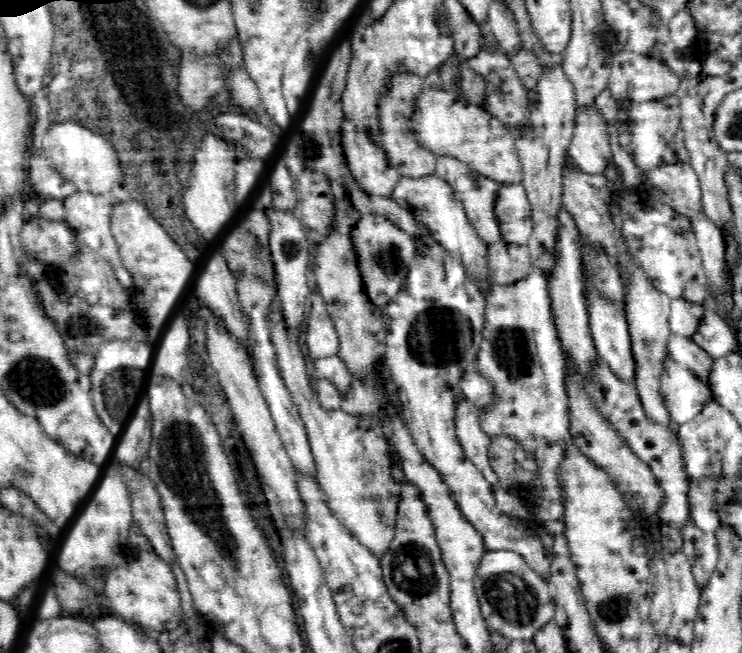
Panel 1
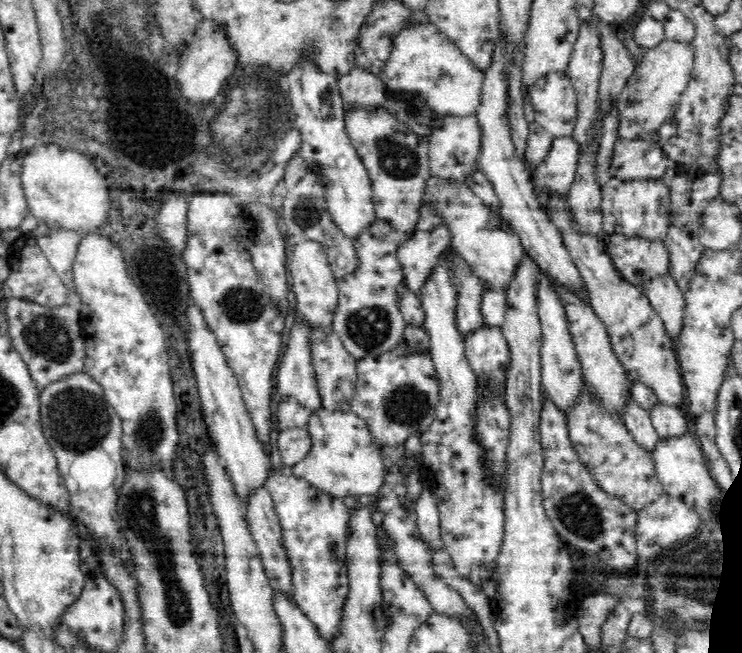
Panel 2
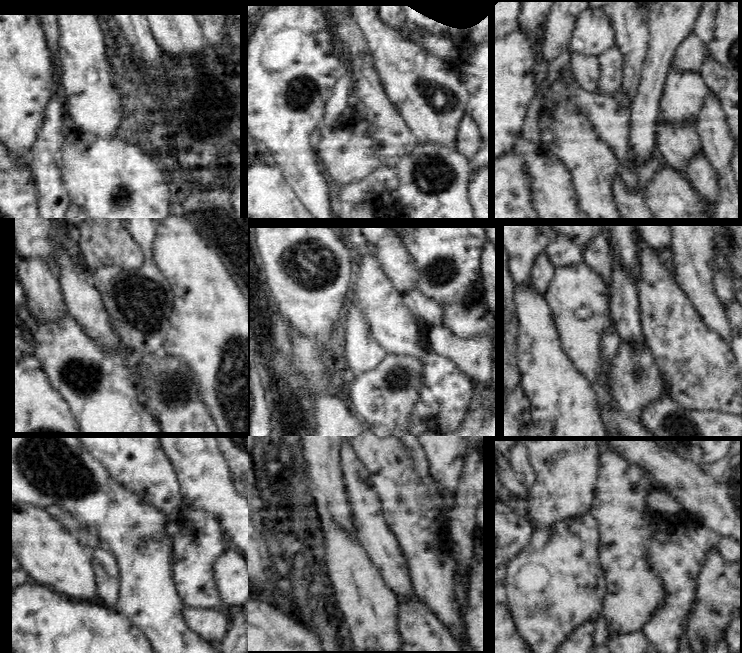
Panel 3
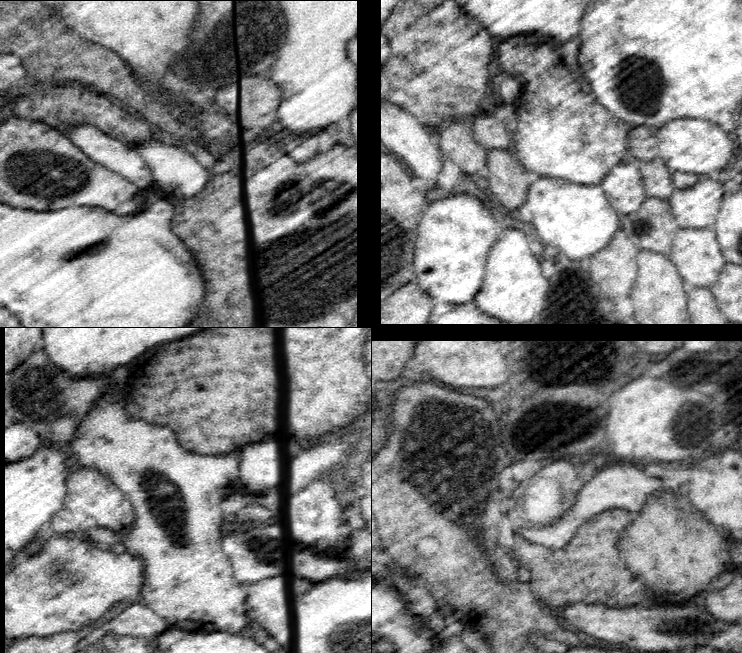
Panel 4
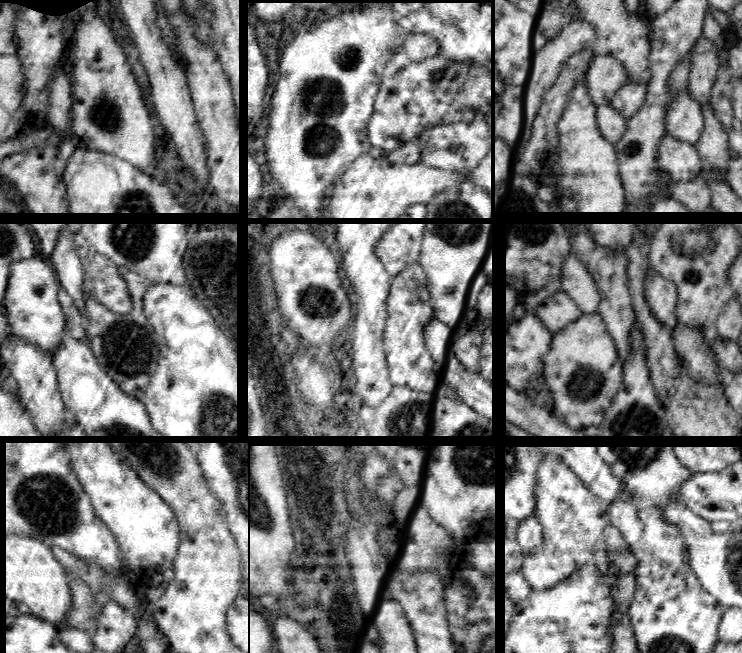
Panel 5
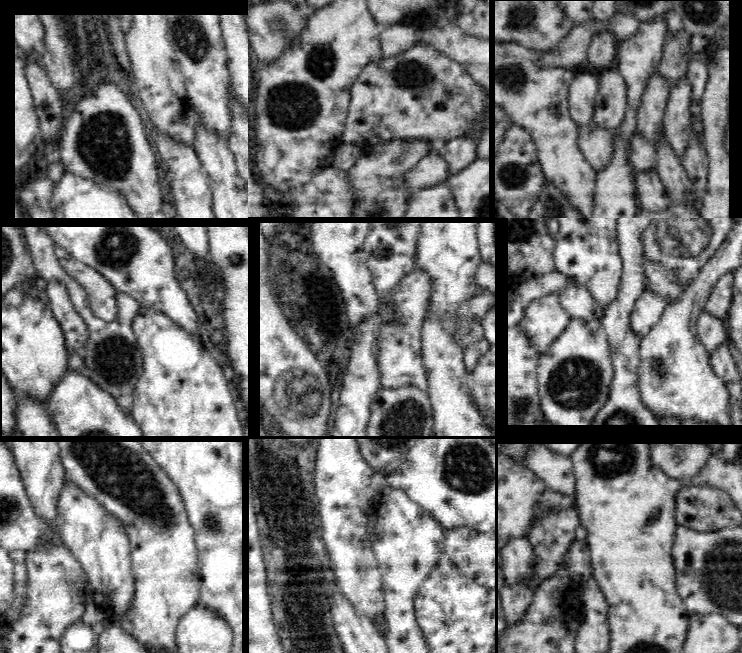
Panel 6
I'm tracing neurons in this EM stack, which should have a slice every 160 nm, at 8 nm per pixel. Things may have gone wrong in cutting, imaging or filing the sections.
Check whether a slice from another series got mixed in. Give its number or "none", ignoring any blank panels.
4

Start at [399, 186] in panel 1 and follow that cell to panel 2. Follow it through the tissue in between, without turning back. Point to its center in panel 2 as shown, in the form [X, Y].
[418, 256]

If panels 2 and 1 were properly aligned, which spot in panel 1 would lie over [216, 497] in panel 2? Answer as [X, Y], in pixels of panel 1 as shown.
[258, 449]

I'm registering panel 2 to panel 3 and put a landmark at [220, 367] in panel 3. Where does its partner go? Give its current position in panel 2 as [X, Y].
[129, 410]

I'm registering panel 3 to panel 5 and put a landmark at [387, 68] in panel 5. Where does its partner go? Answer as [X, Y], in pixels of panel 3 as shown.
[363, 24]

